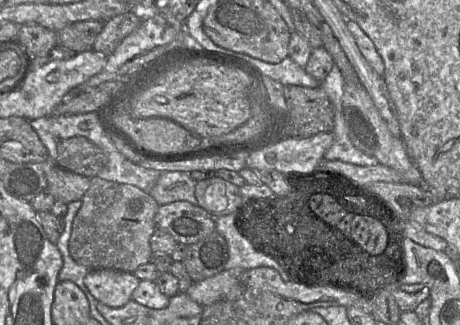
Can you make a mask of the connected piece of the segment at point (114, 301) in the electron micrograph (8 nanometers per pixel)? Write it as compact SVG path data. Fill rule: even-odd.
M98 269L90 270L84 283L98 302L120 308L132 299L140 280L131 272Z

